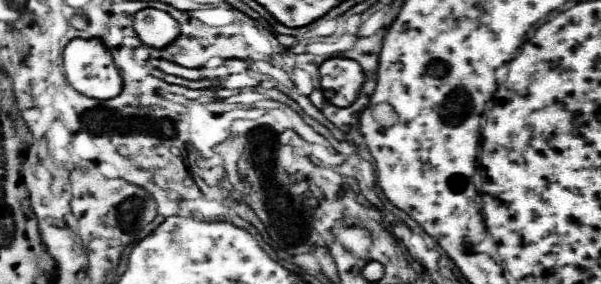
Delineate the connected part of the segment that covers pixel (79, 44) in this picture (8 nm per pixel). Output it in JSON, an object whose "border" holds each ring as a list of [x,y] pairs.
{"border":[[[72,39],[64,49],[64,69],[70,85],[86,97],[112,99],[122,91],[122,77],[100,39]]]}

